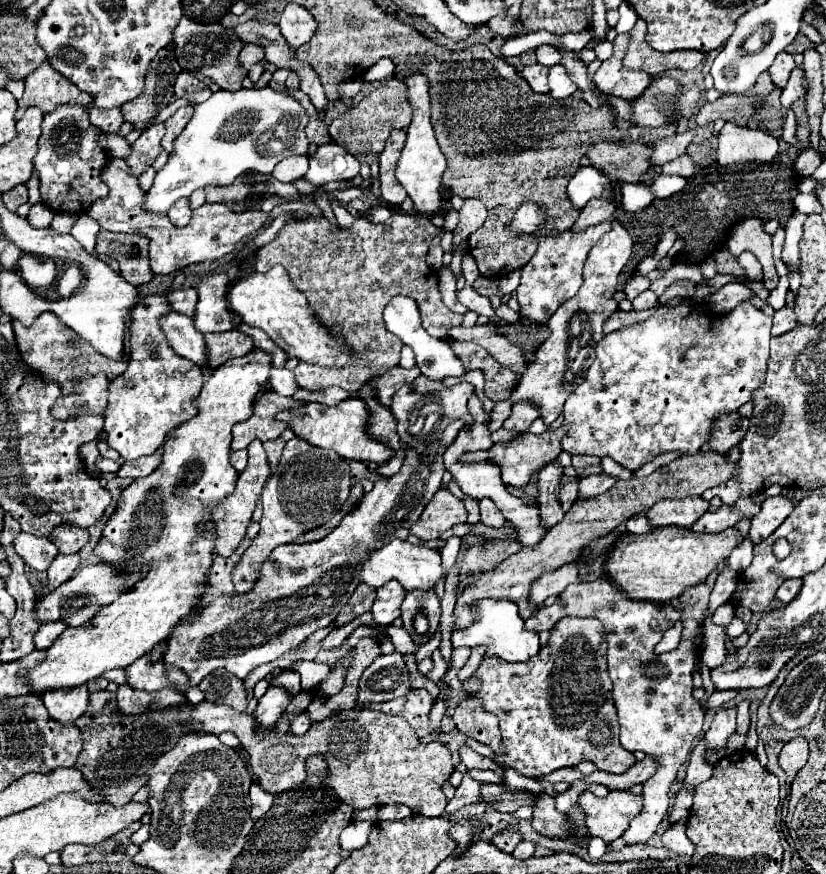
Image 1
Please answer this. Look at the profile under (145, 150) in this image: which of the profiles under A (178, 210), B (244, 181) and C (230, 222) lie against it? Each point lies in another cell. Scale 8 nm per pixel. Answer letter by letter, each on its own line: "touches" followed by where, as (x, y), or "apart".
A: apart
B: apart
C: touches (130, 169)

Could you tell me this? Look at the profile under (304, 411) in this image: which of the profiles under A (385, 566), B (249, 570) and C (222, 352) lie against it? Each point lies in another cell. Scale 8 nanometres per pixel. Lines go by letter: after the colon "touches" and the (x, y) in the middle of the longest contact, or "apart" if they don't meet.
A: apart
B: touches (310, 443)
C: apart

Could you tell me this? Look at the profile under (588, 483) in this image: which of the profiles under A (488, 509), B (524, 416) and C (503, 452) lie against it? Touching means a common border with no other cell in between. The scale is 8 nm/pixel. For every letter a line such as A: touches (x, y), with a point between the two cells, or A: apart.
A: apart
B: apart
C: apart

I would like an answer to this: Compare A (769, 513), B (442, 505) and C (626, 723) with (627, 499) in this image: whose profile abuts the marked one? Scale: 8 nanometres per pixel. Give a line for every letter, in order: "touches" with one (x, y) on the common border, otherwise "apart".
A: apart
B: apart
C: touches (532, 615)

